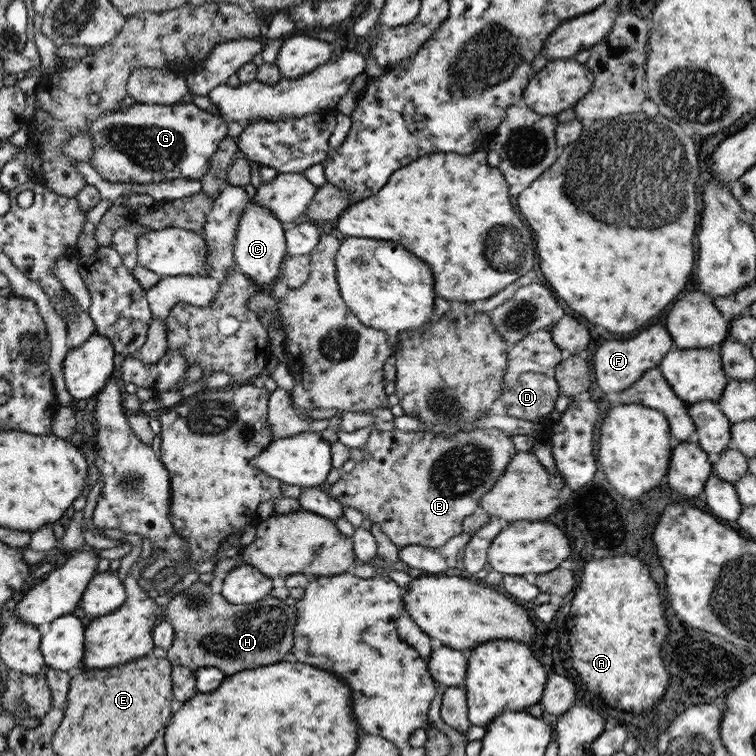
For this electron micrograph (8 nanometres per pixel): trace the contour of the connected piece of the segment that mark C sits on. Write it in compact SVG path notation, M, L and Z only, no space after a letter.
M250 184L243 186L243 191L247 195L247 203L241 211L235 238L233 243L233 262L235 269L247 275L260 290L271 287L271 284L281 275L280 267L286 257L284 242L284 227L279 219L269 211L267 207L257 205L255 198L255 187Z

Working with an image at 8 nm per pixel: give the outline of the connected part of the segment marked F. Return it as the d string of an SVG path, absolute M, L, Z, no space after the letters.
M659 325L639 331L638 334L627 340L605 340L593 354L595 382L601 392L605 394L621 392L631 386L647 369L658 367L659 361L672 348L671 335L665 328L659 328Z

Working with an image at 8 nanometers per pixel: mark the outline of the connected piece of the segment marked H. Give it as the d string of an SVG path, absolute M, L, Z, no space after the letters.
M197 580L188 589L178 592L164 610L166 622L173 628L174 638L166 656L172 667L187 667L193 671L213 667L226 677L277 663L290 653L294 644L296 609L272 596L250 604L228 604L223 596L213 594L209 585Z

